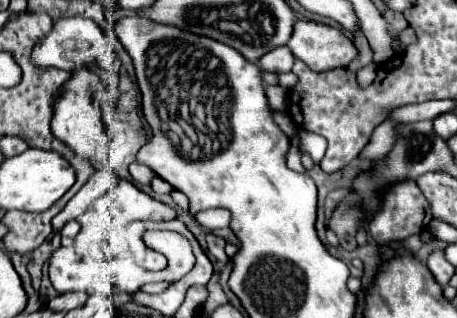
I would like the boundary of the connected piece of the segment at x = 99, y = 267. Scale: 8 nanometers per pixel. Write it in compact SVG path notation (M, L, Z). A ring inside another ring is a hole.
M119 179L119 183L109 193L103 193L97 201L93 201L93 205L89 205L89 209L77 219L81 225L81 233L76 235L75 243L73 240L70 247L61 246L57 251L51 253L49 275L51 275L51 279L55 275L53 287L59 293L83 291L87 295L93 295L93 293L109 295L109 293L135 293L145 283L153 283L153 281L177 281L177 279L181 279L183 273L177 273L177 269L161 269L161 271L143 269L141 265L137 265L131 259L127 249L125 249L125 253L119 253L119 259L114 259L114 241L123 241L121 239L123 231L127 229L127 225L131 221L137 221L137 219L158 221L159 218L175 219L176 216L177 213L173 207L169 207L161 201L155 201L147 193L139 191L133 183ZM83 223L87 223L85 231L83 231Z

